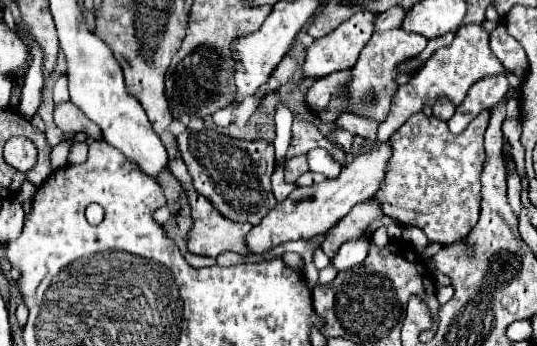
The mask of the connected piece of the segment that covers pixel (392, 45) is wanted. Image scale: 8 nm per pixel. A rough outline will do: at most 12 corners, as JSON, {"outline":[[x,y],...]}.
{"outline":[[373,34],[351,68],[345,112],[381,124],[399,66],[427,40]]}

